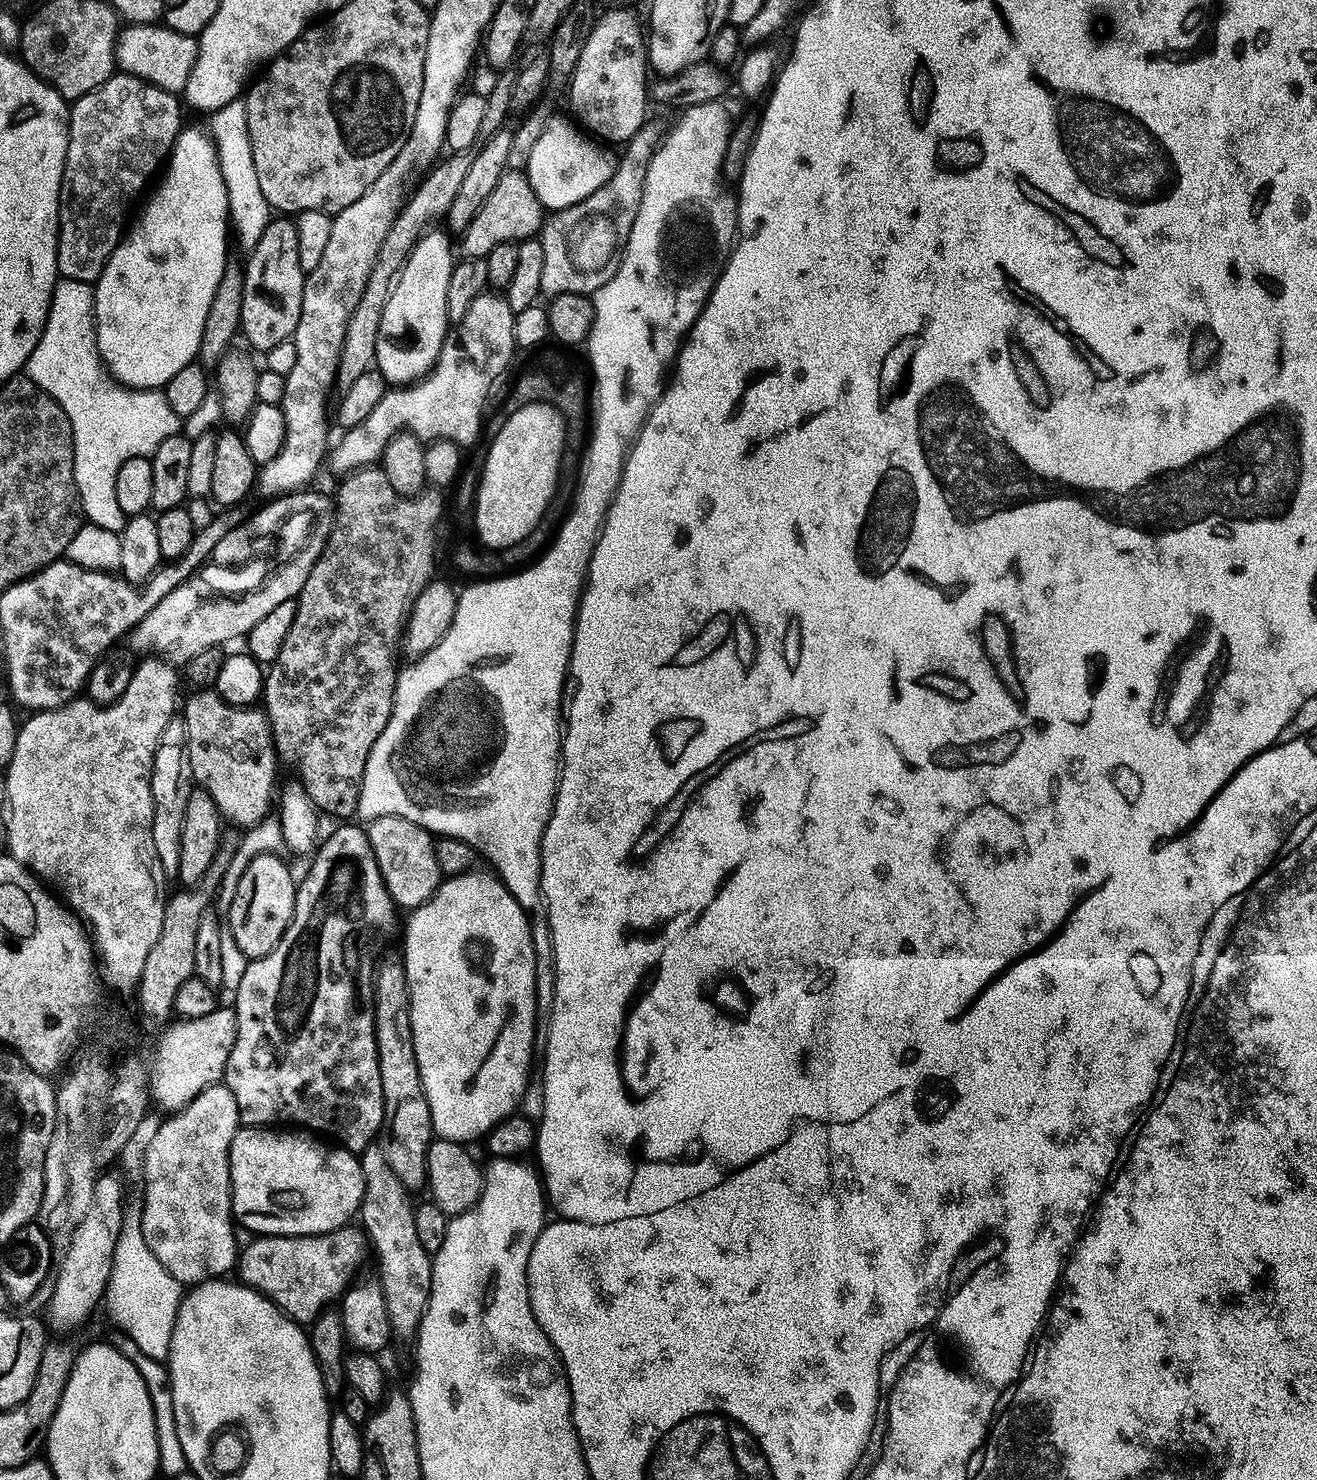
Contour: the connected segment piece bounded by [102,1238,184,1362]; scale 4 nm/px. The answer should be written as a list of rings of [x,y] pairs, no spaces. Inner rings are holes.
[[[121,1239],[118,1252],[121,1257],[124,1255],[136,1260],[136,1265],[133,1268],[112,1268],[102,1300],[105,1305],[108,1303],[109,1318],[128,1335],[127,1339],[135,1344],[137,1351],[164,1362],[168,1358],[184,1286],[162,1265],[149,1258],[143,1239],[135,1239]]]

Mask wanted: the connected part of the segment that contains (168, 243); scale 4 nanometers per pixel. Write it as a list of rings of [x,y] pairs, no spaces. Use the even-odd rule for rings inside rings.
[[[185,127],[176,137],[163,176],[164,181],[149,198],[144,213],[129,232],[127,229],[123,233],[120,245],[114,254],[110,254],[99,280],[94,284],[96,345],[100,348],[100,359],[119,383],[145,390],[163,389],[168,380],[182,370],[182,366],[197,359],[206,314],[210,314],[210,302],[214,302],[218,282],[222,280],[225,266],[230,263],[228,195],[215,143],[211,139],[208,141],[206,133]]]

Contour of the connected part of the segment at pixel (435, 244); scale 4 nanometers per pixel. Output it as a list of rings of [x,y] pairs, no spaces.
[[[429,230],[420,237],[414,246],[410,258],[406,261],[406,270],[399,282],[399,287],[391,296],[390,302],[382,310],[381,325],[378,326],[375,367],[384,375],[385,381],[392,386],[407,386],[431,372],[436,359],[444,345],[444,337],[450,331],[450,321],[446,310],[446,286],[450,282],[450,274],[454,267],[452,252],[448,249],[447,231]]]

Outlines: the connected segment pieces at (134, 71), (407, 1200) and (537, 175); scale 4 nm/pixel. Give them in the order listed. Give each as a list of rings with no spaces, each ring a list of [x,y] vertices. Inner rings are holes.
[[[163,23],[128,24],[116,38],[116,67],[125,76],[136,76],[148,84],[173,94],[183,93],[198,58],[199,39],[187,36]]]
[[[369,1150],[363,1153],[364,1200],[360,1203],[359,1223],[366,1233],[371,1251],[380,1259],[378,1283],[384,1291],[388,1321],[397,1337],[415,1337],[420,1331],[420,1319],[428,1311],[428,1299],[432,1294],[432,1256],[418,1242],[416,1208],[409,1189],[394,1174],[383,1151]]]
[[[549,119],[542,138],[538,138],[534,150],[530,150],[526,165],[528,181],[540,203],[548,210],[569,208],[582,202],[582,198],[590,198],[590,194],[594,194],[594,190],[598,190],[598,186],[605,184],[616,172],[617,157],[612,157],[607,147],[593,142],[571,119],[568,120]]]

